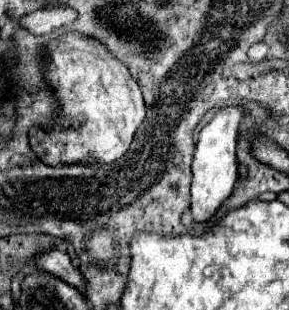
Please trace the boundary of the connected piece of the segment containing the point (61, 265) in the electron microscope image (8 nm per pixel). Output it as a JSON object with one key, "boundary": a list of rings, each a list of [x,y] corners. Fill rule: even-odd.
{"boundary":[[[51,247],[39,255],[35,255],[35,263],[39,269],[57,275],[59,279],[71,283],[73,287],[77,287],[81,293],[85,291],[85,281],[83,275],[79,273],[79,269],[71,263],[71,257],[63,251],[59,251],[57,247]]]}

